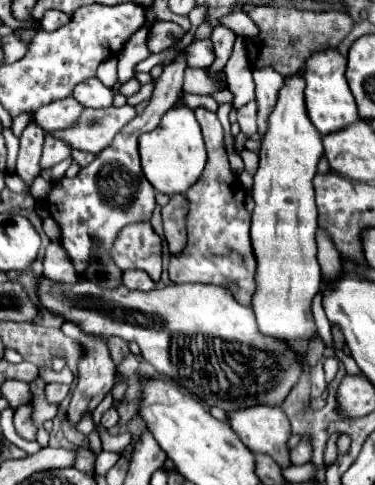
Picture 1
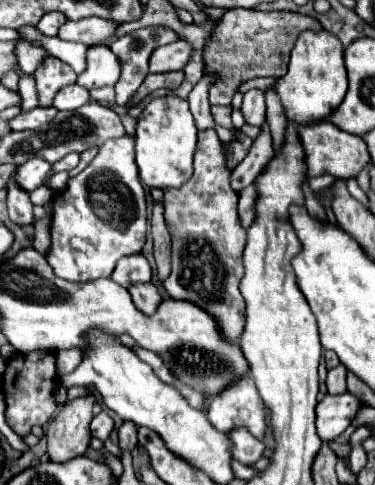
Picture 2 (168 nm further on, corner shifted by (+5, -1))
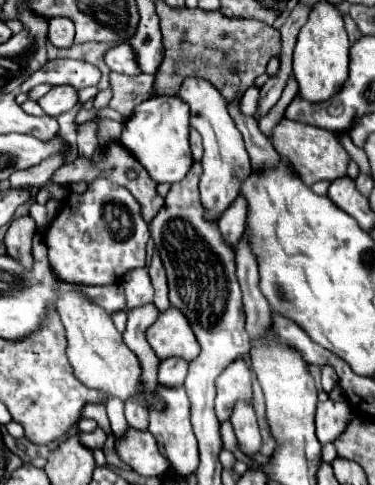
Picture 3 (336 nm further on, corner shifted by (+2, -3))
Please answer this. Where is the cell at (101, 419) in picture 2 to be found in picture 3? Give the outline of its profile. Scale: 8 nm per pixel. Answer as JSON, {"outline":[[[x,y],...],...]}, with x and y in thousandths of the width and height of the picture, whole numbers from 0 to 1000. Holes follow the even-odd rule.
{"outline":[[[259,880],[248,893],[221,893],[221,889],[211,889],[211,909],[216,909],[216,918],[221,918],[221,922],[237,922],[243,930],[248,930],[248,926],[269,926],[275,913],[280,913],[280,905],[285,905],[285,897],[275,893],[269,880]]]}

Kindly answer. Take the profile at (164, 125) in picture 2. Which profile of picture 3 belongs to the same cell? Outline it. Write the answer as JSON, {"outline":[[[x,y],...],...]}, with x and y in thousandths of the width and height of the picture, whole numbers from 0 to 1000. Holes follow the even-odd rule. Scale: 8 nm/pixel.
{"outline":[[[413,200],[392,212],[371,212],[355,237],[328,254],[323,295],[355,315],[355,324],[392,348],[419,377],[472,377],[499,361],[515,340],[504,307],[504,221],[472,200]]]}

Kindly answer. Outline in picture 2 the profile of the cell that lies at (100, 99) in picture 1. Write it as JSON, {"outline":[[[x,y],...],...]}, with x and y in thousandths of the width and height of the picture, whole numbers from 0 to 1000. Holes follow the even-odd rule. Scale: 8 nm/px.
{"outline":[[[197,171],[197,175],[181,175],[181,179],[160,184],[160,192],[149,192],[139,216],[160,229],[197,229],[235,208],[240,208],[240,188],[224,184],[219,175]]]}

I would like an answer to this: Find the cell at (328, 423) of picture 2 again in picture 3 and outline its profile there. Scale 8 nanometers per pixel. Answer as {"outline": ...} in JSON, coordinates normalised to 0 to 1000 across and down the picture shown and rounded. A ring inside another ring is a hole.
{"outline":[[[883,827],[845,835],[840,847],[840,880],[845,880],[845,905],[856,918],[893,909],[904,901],[904,889],[925,880],[925,864],[941,860],[941,847],[925,827]]]}

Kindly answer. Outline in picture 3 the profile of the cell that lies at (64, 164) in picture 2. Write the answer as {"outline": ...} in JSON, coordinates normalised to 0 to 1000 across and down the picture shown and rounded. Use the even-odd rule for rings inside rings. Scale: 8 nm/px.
{"outline":[[[235,249],[208,260],[203,295],[213,324],[243,326],[264,301],[259,268],[261,260],[248,249]]]}

